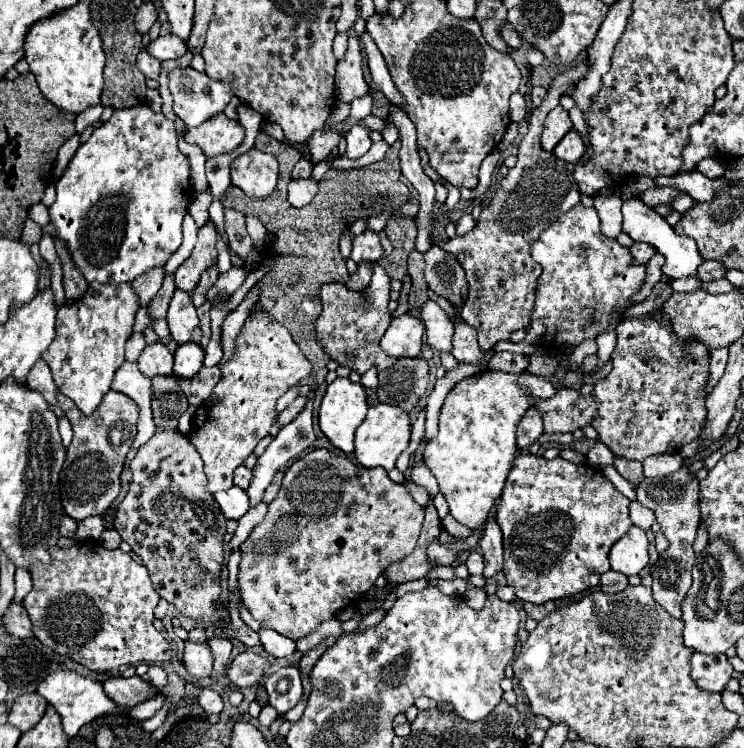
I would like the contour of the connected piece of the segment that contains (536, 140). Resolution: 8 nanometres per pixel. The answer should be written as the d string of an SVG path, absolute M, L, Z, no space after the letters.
M588 59L554 77L542 105L536 107L528 119L530 129L518 145L518 163L502 179L490 205L482 209L478 227L462 237L436 243L448 253L454 253L466 271L468 297L460 309L460 317L478 331L482 351L492 349L498 341L530 325L528 313L532 313L536 281L542 273L540 265L532 261L530 245L552 221L558 221L568 209L580 203L580 191L570 171L572 167L542 149L540 133L546 113L558 105L560 95L568 93L568 89L584 77L584 69L588 69Z

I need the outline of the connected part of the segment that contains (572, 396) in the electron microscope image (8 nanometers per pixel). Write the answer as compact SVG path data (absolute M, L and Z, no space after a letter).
M563 388L557 390L556 394L550 399L538 400L536 409L542 411L544 417L544 433L572 433L576 429L582 429L586 425L590 425L592 417L596 417L596 401L592 395L582 395L580 391L574 389Z

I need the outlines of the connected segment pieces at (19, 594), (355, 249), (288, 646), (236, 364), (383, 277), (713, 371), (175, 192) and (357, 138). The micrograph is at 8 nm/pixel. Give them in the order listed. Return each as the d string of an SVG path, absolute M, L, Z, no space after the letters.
M18 567L16 569L16 601L22 603L24 595L32 589L32 581L30 581L30 573L26 571L26 567Z
M366 229L362 235L356 235L352 241L352 261L362 263L362 261L376 261L382 257L382 245L378 241L378 235L370 229Z
M260 629L258 637L262 641L262 647L274 657L288 657L288 655L292 655L296 651L296 643L292 639L282 637L272 629Z
M258 309L250 311L236 337L234 355L230 361L218 363L222 377L212 395L196 409L192 427L186 433L204 461L208 493L232 487L234 469L242 465L258 441L268 435L276 415L276 399L312 371L310 361L302 355L284 325L276 321L258 323L258 319L272 319L272 315Z
M374 263L374 275L370 285L364 291L352 291L344 287L344 283L326 283L320 287L320 301L322 301L322 313L316 319L316 339L322 345L324 353L332 357L338 365L344 365L352 371L358 371L360 375L366 373L370 367L376 367L378 373L392 367L396 363L394 357L386 355L380 349L380 339L384 335L384 329L390 325L392 315L388 311L388 293L390 293L390 277L388 273Z
M714 349L714 351L710 353L710 377L708 377L706 393L710 393L712 387L714 387L714 385L720 381L720 377L724 375L726 359L728 359L728 349Z
M136 105L136 107L126 107L126 109L114 109L112 117L108 121L104 121L98 129L94 129L90 139L84 145L78 147L78 151L72 157L72 161L68 163L64 175L56 183L56 201L50 207L50 219L56 227L56 237L64 239L64 243L66 243L70 255L72 255L72 261L82 271L82 275L86 277L88 283L92 283L92 281L98 281L98 283L128 283L128 281L136 279L138 275L146 273L148 269L166 265L170 255L180 247L180 243L182 243L182 219L184 219L186 209L188 209L188 201L190 201L188 195L192 195L192 187L190 187L188 159L186 159L186 155L182 155L178 151L176 143L178 143L176 127L170 119L166 119L162 113L154 113L148 105Z
M354 125L350 131L346 131L344 137L346 137L346 153L344 153L344 157L348 157L348 159L362 157L372 145L370 131L366 127L360 127L360 125Z

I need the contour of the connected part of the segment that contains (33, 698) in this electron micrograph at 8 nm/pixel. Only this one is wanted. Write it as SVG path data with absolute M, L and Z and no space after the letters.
M38 693L20 695L14 699L14 703L10 707L8 723L18 727L20 731L28 731L42 719L46 707L48 707L48 703Z

